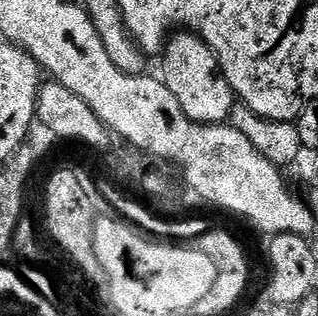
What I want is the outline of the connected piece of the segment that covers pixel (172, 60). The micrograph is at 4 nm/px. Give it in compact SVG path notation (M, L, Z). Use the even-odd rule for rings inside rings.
M175 33L167 40L165 50L162 52L163 83L181 101L181 109L185 109L185 117L195 123L210 123L223 125L230 120L231 111L234 109L237 96L235 90L219 68L219 59L215 50L202 39L198 33Z

